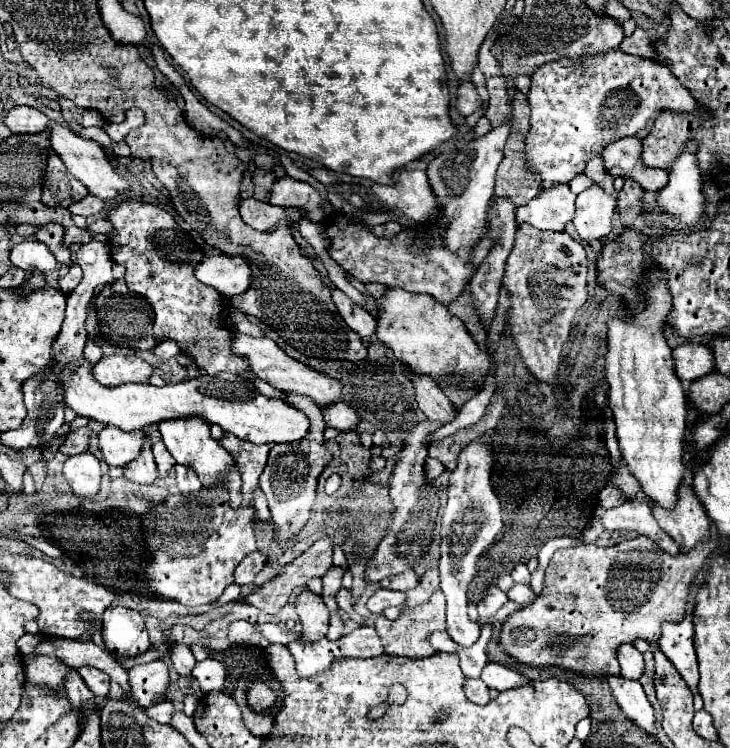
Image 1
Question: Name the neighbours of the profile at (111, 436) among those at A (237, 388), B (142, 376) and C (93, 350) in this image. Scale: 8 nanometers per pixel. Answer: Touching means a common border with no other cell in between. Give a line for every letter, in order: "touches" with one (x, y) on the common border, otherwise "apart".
A: touches (123, 429)
B: apart
C: apart

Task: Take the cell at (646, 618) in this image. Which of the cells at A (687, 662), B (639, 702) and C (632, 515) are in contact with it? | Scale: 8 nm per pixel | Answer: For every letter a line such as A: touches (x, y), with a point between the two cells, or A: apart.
A: touches (662, 626)
B: touches (613, 676)
C: touches (657, 545)

